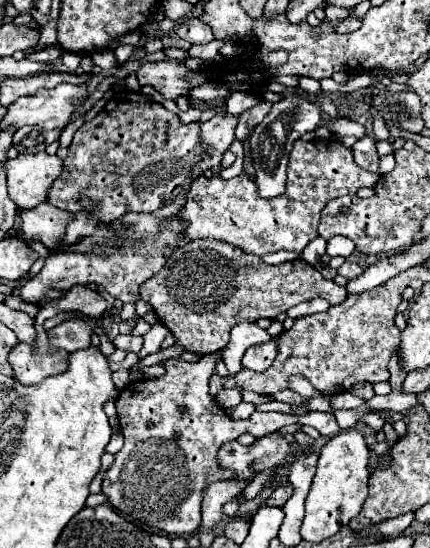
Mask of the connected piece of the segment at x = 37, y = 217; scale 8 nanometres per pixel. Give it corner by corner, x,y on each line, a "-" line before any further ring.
41,203
35,209
21,211
19,215
23,221
23,231
17,233
17,237
23,241
39,239
41,243
45,243
45,247
51,249
59,247
65,227
73,219
73,213
61,211
49,203

